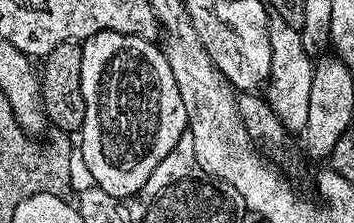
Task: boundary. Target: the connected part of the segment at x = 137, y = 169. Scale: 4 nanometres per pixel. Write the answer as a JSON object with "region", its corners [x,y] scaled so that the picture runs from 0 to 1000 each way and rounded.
{"region":[[[288,139],[232,179],[229,206],[229,417],[240,435],[229,610],[234,731],[257,780],[254,816],[333,892],[387,874],[410,812],[421,812],[432,758],[477,704],[500,632],[531,583],[528,493],[489,345],[489,309],[477,309],[458,206],[393,157]]]}

